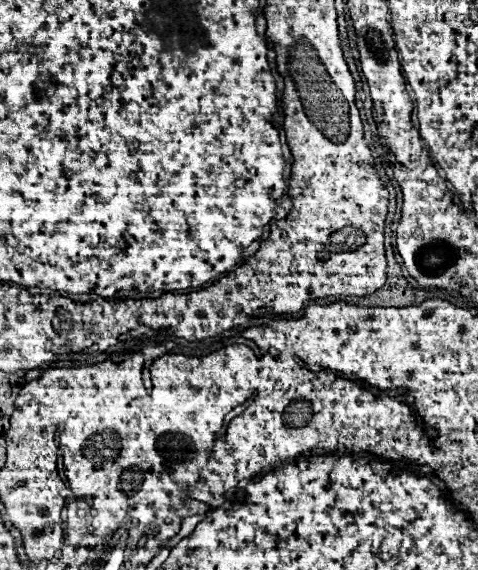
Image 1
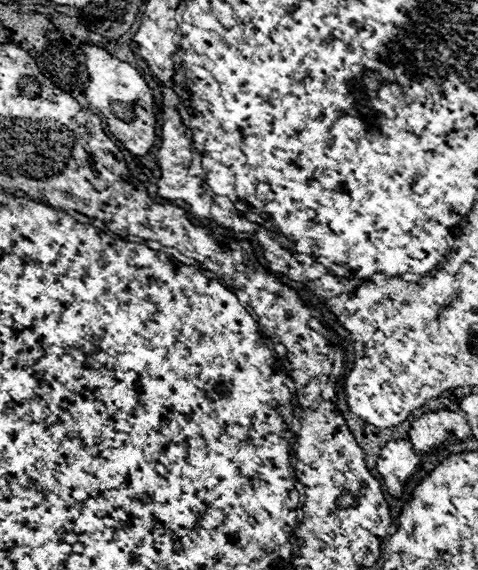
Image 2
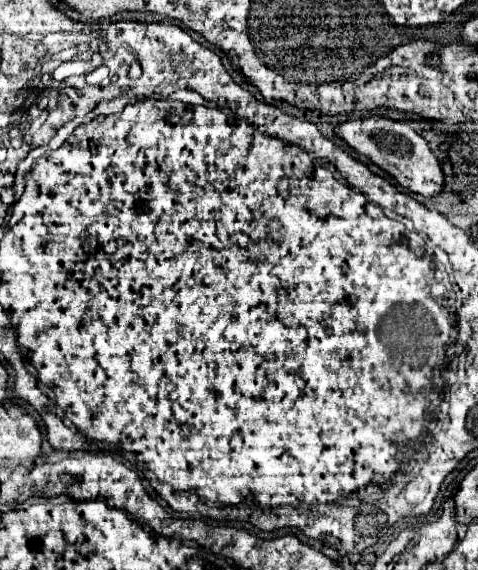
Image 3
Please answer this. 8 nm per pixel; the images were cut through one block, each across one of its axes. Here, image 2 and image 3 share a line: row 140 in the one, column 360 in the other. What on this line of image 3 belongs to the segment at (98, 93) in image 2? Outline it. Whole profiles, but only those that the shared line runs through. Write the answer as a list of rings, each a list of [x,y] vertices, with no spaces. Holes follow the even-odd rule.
[[[370,116],[362,120],[348,120],[336,126],[336,134],[358,154],[368,156],[376,166],[388,172],[402,188],[434,198],[444,190],[444,174],[438,158],[430,150],[428,142],[416,134],[406,122],[394,122],[380,116]]]

